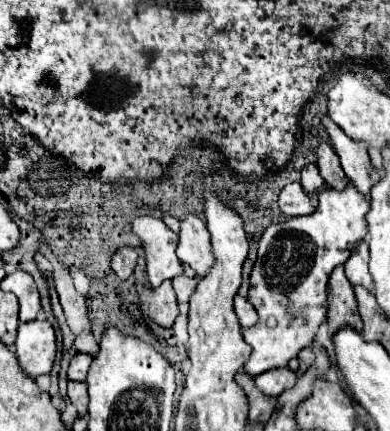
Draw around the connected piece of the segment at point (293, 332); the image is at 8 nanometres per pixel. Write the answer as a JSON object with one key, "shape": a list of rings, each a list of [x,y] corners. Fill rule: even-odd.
{"shape":[[[349,183],[343,191],[323,189],[315,213],[307,217],[289,217],[285,223],[271,225],[263,231],[247,295],[259,321],[253,327],[243,329],[245,341],[253,347],[253,353],[243,367],[249,377],[257,377],[275,367],[287,367],[303,347],[313,343],[317,327],[327,315],[327,281],[337,265],[347,261],[345,275],[351,285],[373,289],[373,279],[367,267],[367,243],[359,241],[367,235],[367,213],[369,199]],[[285,293],[295,293],[295,309],[289,307]]]}

